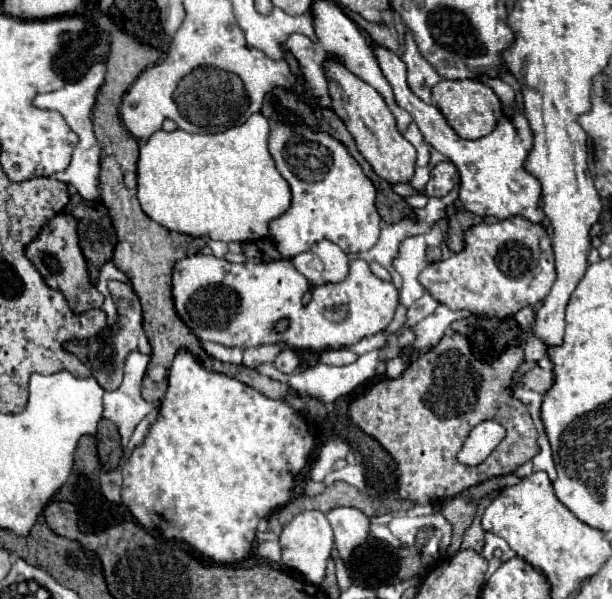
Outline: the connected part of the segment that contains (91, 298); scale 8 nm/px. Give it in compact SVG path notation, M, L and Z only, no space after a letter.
M69 214L53 216L41 228L37 238L31 244L27 244L25 256L37 266L43 280L53 290L59 290L65 296L65 300L69 302L69 308L75 314L87 312L91 308L99 308L103 304L103 294L89 280L87 264L83 260L83 254L81 254L81 248L79 248L79 238L77 238L77 220L73 216L69 216Z

